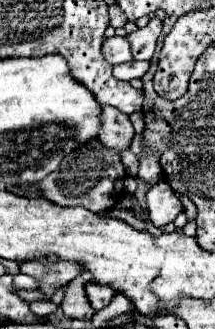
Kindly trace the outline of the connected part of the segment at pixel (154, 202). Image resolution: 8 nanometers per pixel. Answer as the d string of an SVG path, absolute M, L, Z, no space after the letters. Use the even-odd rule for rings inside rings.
M159 181L149 189L145 203L147 203L149 219L153 221L155 227L163 227L171 223L177 217L177 213L183 209L181 201L175 197L175 193L165 181Z

